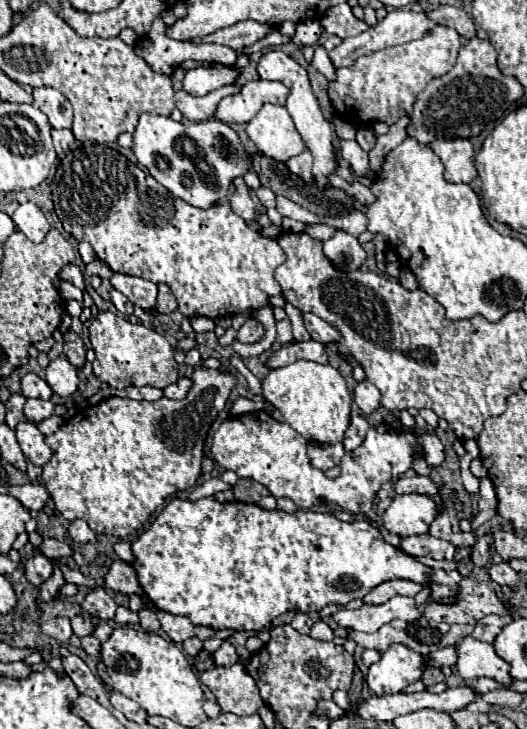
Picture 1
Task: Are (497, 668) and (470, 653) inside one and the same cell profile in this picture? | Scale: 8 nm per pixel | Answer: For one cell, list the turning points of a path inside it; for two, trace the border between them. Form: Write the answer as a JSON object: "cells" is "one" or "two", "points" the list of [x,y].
{"cells":"one","points":[[486,656]]}

